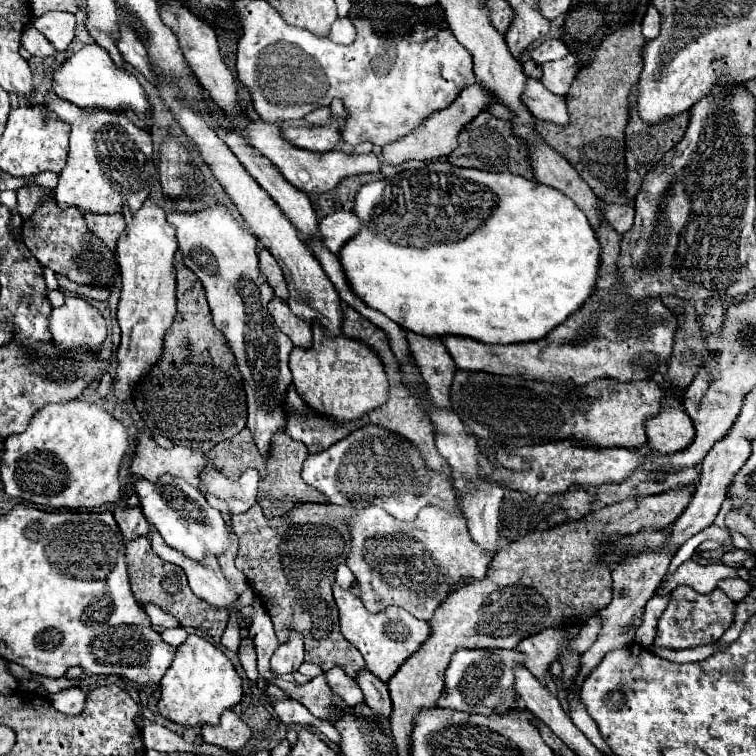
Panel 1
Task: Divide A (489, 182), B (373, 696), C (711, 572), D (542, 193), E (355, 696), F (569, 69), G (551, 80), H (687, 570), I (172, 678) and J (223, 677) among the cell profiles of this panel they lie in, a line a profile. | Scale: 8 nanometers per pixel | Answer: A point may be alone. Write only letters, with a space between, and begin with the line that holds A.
A D
B
C H
E
F G
I J

